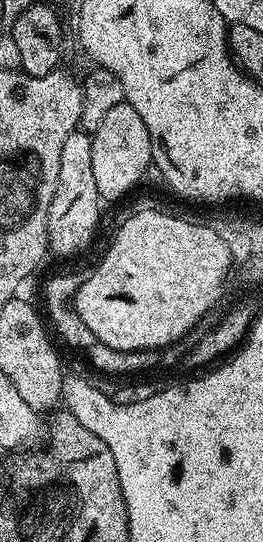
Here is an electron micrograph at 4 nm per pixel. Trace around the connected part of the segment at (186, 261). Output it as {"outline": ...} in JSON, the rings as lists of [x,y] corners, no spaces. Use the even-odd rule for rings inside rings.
{"outline":[[[136,216],[135,222],[115,231],[112,245],[77,290],[74,307],[95,336],[102,338],[106,346],[114,346],[114,350],[161,350],[182,339],[225,295],[226,291],[218,284],[226,267],[224,248],[210,238],[209,232],[193,230],[192,224],[170,222],[168,217]]]}

